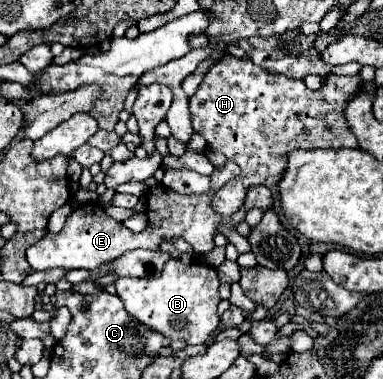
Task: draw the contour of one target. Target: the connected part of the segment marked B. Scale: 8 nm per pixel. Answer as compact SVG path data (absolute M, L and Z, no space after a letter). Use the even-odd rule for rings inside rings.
M170 259L160 277L154 279L138 279L138 277L120 277L116 281L118 297L124 301L126 311L148 325L154 331L164 333L172 341L184 339L188 343L202 345L208 335L218 327L220 317L216 307L220 303L218 295L218 273L214 267L206 263L180 263Z

